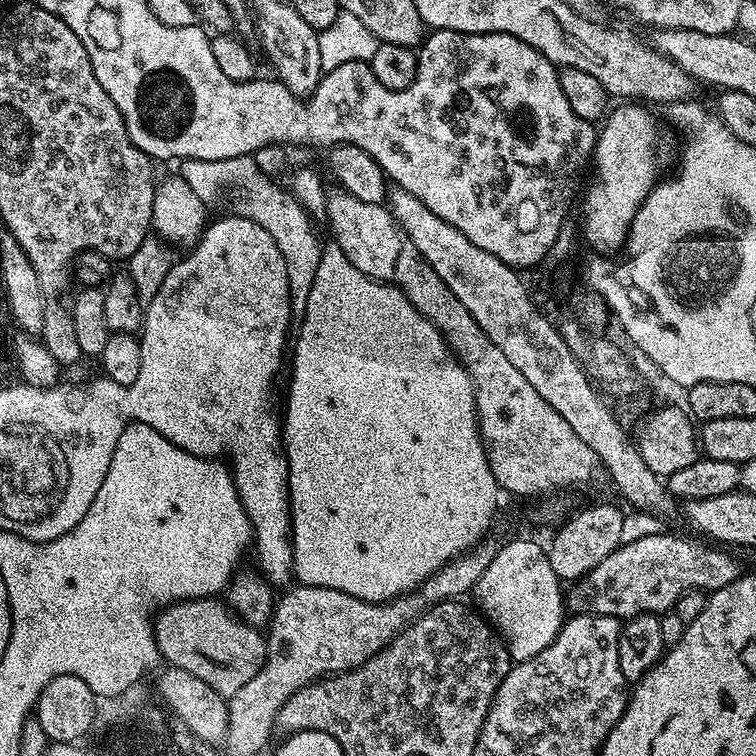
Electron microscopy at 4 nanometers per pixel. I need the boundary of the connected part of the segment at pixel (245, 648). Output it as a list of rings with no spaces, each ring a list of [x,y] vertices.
[[[205,598],[203,600],[181,600],[169,604],[157,611],[154,616],[154,631],[156,633],[156,651],[168,659],[173,668],[187,670],[194,678],[202,678],[222,697],[233,696],[258,674],[258,670],[268,657],[268,641],[265,633],[259,627],[247,624],[240,619],[227,603],[220,598]]]

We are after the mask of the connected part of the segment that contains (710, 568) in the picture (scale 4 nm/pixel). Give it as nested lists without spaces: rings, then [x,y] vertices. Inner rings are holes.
[[[652,532],[649,536],[631,540],[616,548],[614,554],[606,554],[594,570],[575,581],[569,587],[572,589],[567,589],[569,613],[617,618],[633,618],[644,613],[663,614],[675,609],[678,598],[686,590],[701,588],[705,594],[711,594],[722,590],[722,586],[730,586],[742,572],[735,558],[728,553],[731,551],[703,539],[687,540],[668,532]]]

